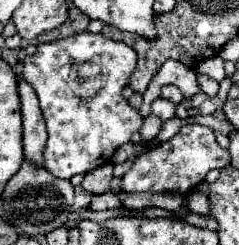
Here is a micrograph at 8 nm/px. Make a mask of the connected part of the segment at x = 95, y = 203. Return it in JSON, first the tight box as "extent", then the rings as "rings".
{"extent":[90,193,122,211],"rings":[[[100,193],[100,195],[94,195],[92,197],[92,203],[90,203],[90,211],[106,211],[106,209],[114,209],[114,207],[120,207],[122,203],[114,197],[114,195],[106,195],[106,193]]]}

